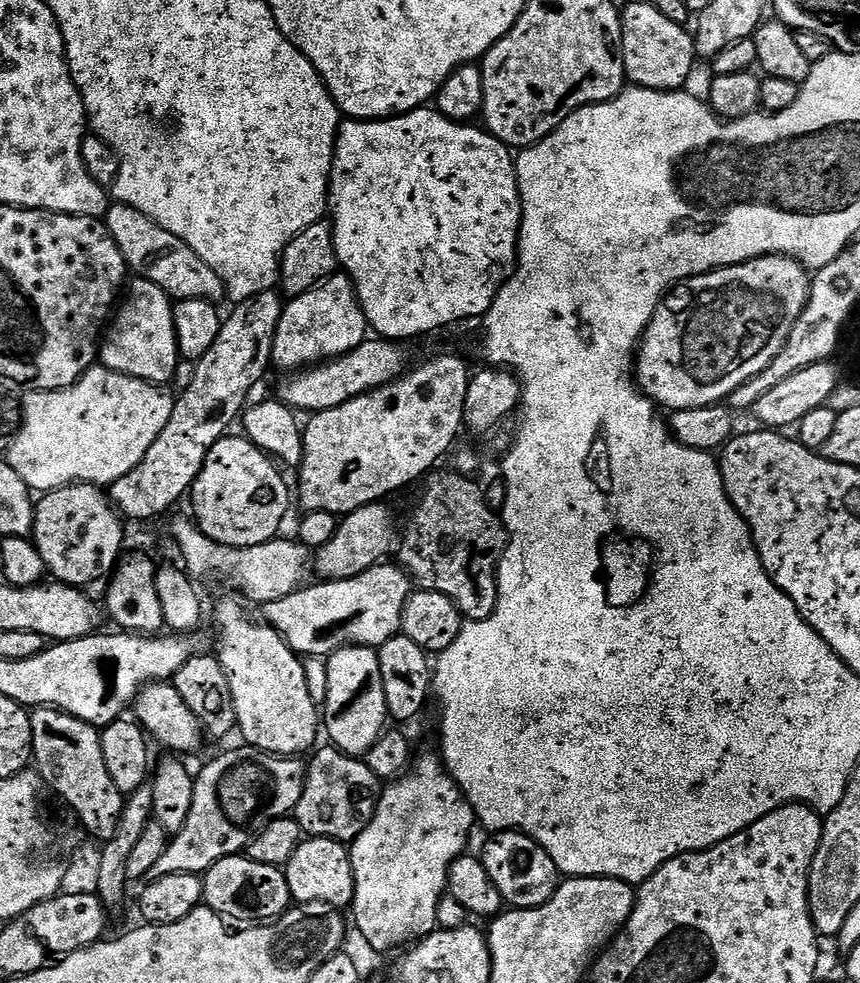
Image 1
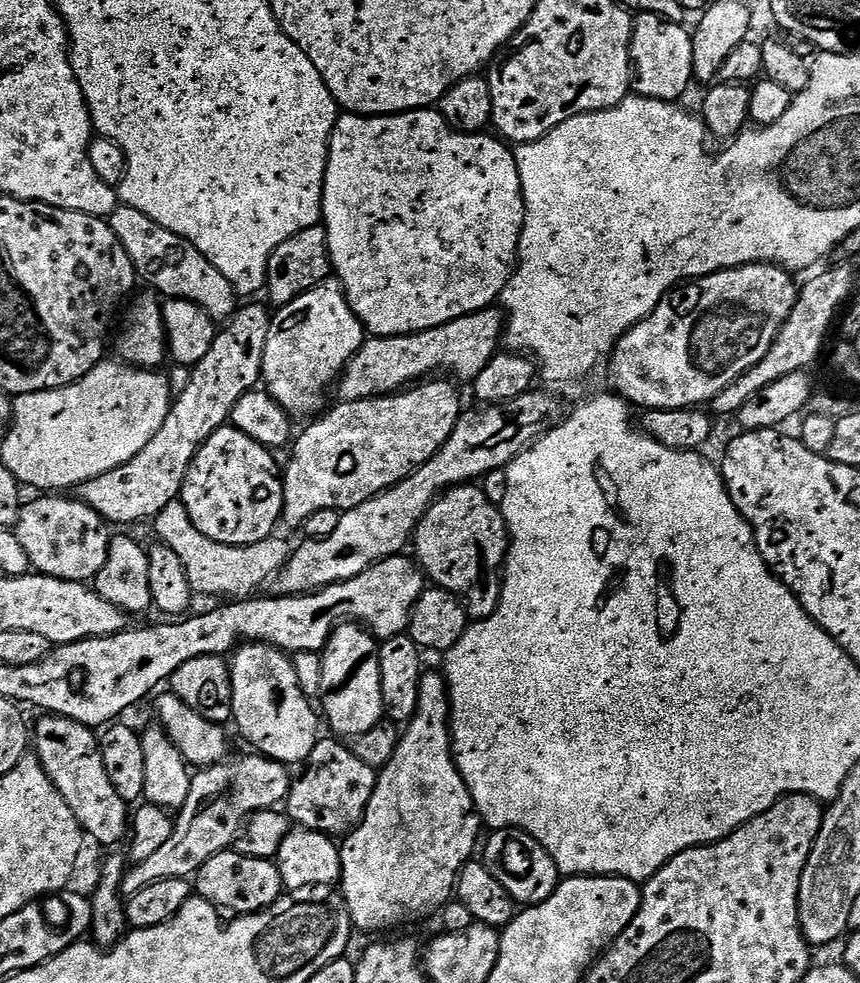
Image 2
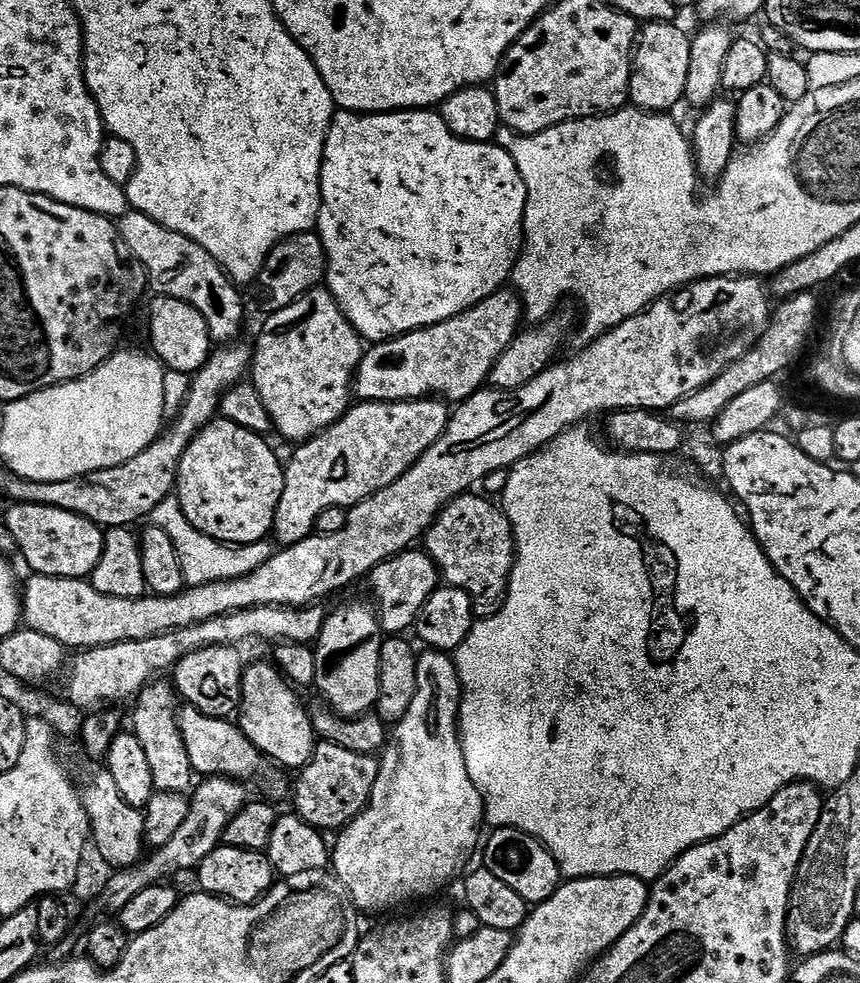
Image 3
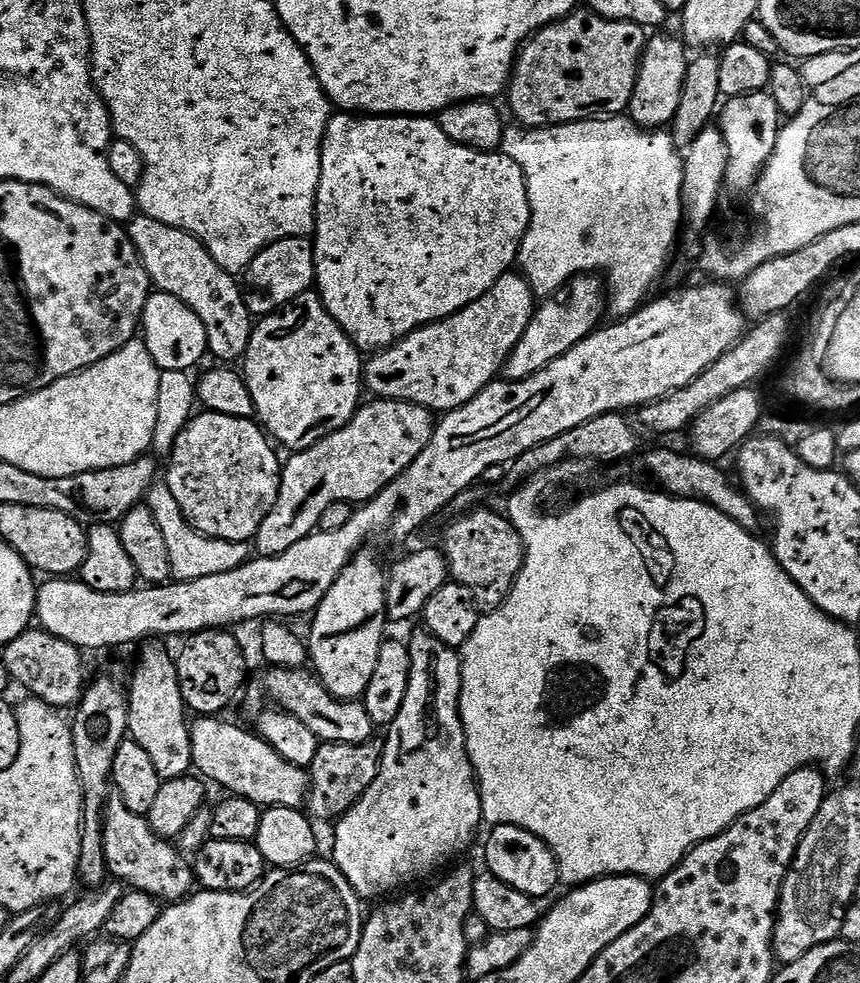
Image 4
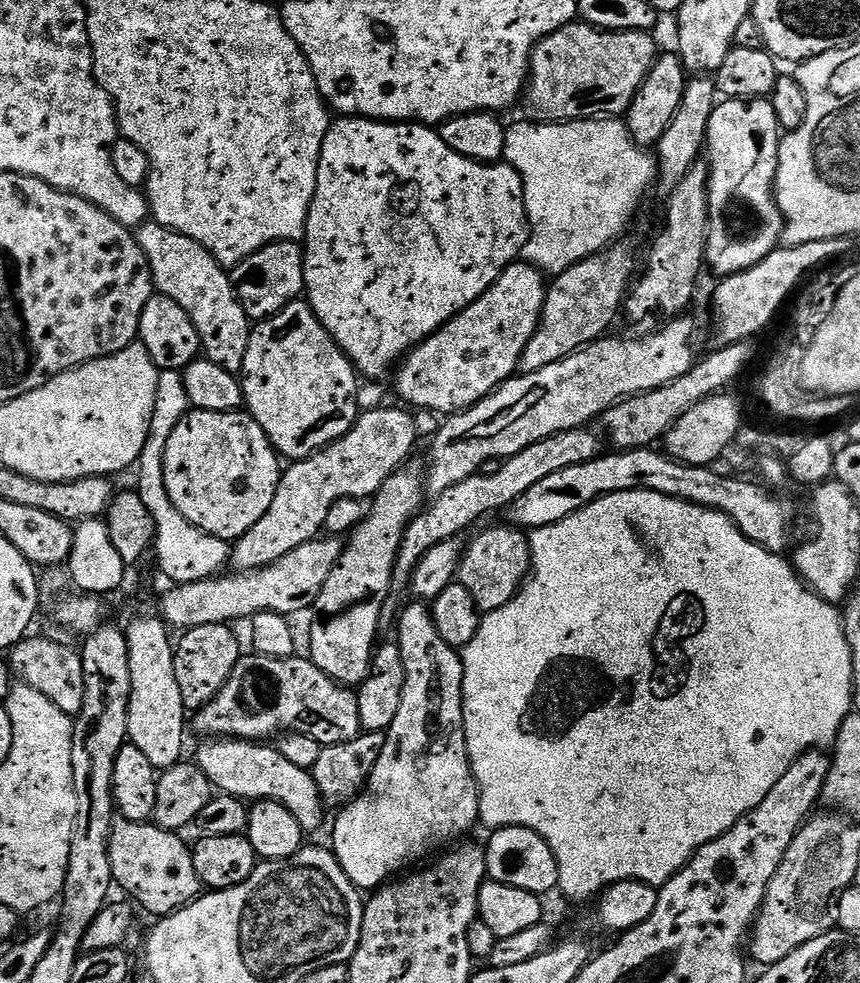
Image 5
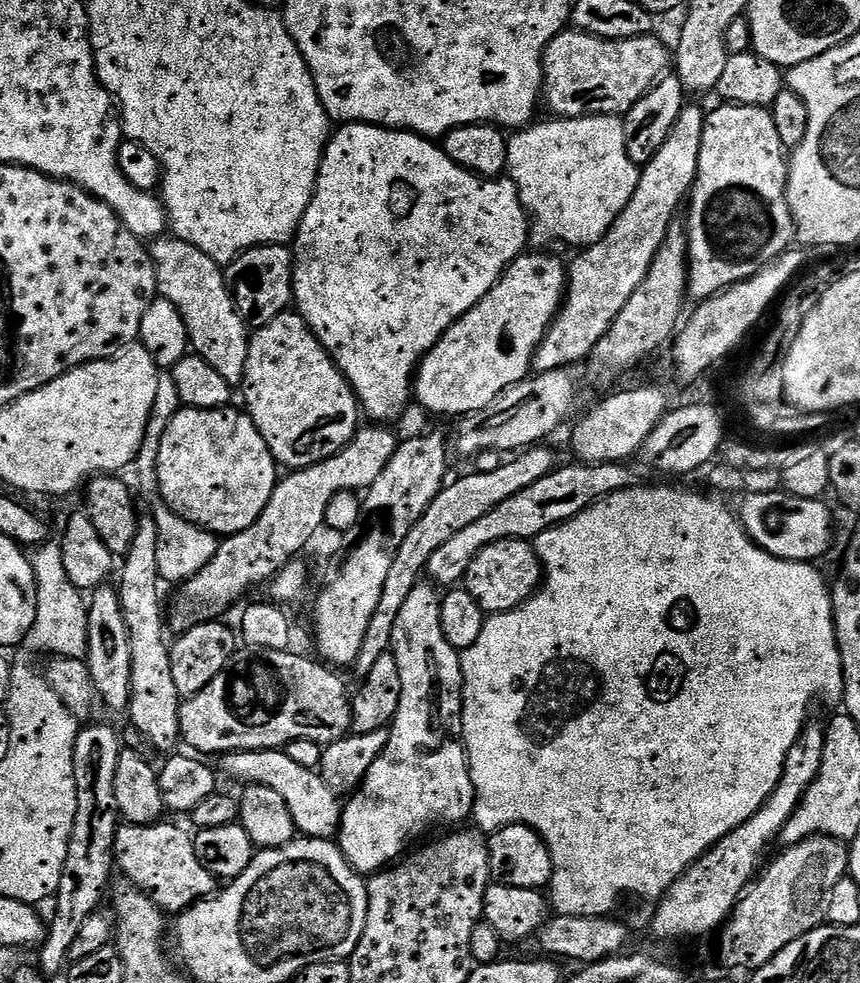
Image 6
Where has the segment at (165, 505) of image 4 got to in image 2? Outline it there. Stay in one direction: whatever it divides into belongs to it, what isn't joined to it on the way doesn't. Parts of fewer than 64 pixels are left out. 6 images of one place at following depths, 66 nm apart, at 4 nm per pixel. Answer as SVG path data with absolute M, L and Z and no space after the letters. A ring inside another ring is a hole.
M181 500L170 502L166 510L157 514L154 527L161 541L178 554L182 566L186 566L186 578L190 578L193 593L204 596L224 596L220 598L248 598L259 593L264 583L275 581L280 571L288 565L288 558L294 548L290 543L279 540L279 535L267 536L262 542L253 544L223 544L206 538L190 522L190 514L186 514Z

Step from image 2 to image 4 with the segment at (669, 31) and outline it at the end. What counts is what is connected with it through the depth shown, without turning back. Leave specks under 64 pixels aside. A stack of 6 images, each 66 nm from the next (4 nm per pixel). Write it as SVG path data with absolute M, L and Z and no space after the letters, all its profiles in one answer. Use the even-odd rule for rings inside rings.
M656 34L656 36L647 41L646 47L644 49L644 56L640 60L640 69L638 70L638 74L636 75L636 81L634 82L634 94L630 98L630 102L628 103L628 107L626 109L627 115L633 120L638 127L643 128L645 130L664 130L669 127L672 123L672 119L676 117L678 114L678 102L682 102L682 82L686 82L686 70L688 69L688 61L690 59L689 49L686 47L683 39L677 38L676 40L672 36L660 36L664 34Z

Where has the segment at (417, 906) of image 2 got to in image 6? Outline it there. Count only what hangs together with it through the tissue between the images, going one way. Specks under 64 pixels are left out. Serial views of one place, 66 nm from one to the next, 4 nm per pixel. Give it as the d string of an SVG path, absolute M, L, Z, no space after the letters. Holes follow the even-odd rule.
M421 582L410 590L410 598L402 602L398 618L394 618L391 653L402 674L402 702L398 714L388 728L388 741L378 754L374 766L360 787L347 797L340 814L338 843L344 857L361 874L375 874L399 861L409 851L411 840L431 830L435 824L460 826L472 816L476 804L474 782L468 769L468 754L464 750L464 675L460 665L461 653L446 638L442 624L442 596L437 585Z

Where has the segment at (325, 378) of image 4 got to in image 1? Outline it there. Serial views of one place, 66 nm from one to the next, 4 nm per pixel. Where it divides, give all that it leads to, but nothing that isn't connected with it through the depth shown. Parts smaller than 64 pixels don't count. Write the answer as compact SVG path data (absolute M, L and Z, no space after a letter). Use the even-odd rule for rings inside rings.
M337 274L324 280L317 288L311 288L306 294L291 297L285 303L284 313L278 322L278 330L274 334L272 347L272 364L288 370L303 370L309 366L323 364L329 360L336 360L350 350L354 350L369 335L368 319L360 305L360 299L351 278L347 274Z

